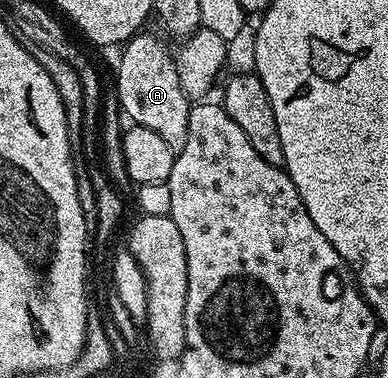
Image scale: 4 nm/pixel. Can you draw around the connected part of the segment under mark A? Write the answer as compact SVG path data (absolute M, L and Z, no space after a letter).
M140 31L122 46L119 57L119 74L115 77L115 89L119 92L119 105L132 118L134 124L149 127L149 131L161 135L173 150L185 147L189 135L189 111L192 102L181 87L172 50L167 50L153 34Z

